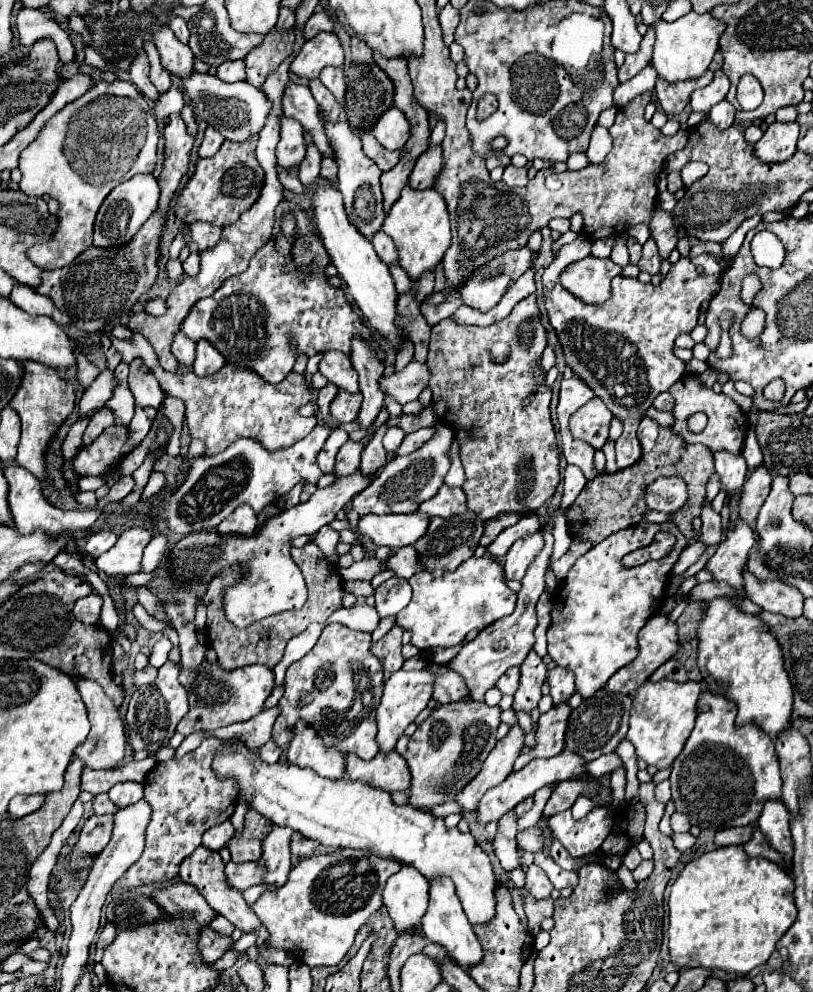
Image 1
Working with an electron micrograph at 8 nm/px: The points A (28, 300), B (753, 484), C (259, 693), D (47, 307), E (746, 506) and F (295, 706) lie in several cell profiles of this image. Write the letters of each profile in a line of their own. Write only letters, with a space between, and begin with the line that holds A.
A D
B E
C
F

